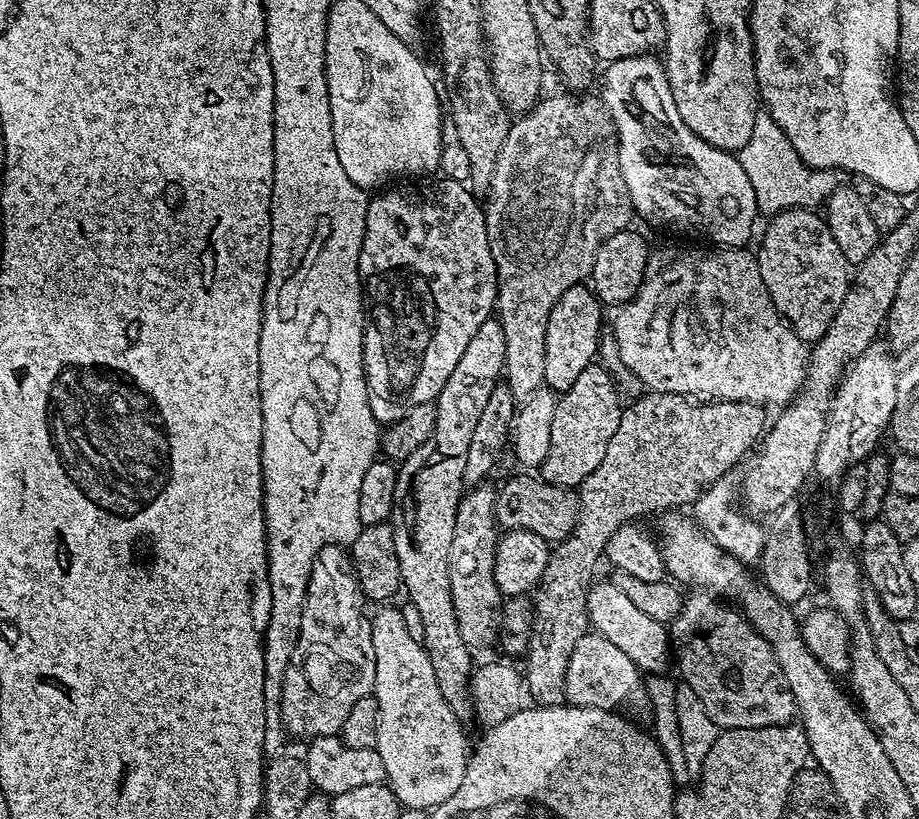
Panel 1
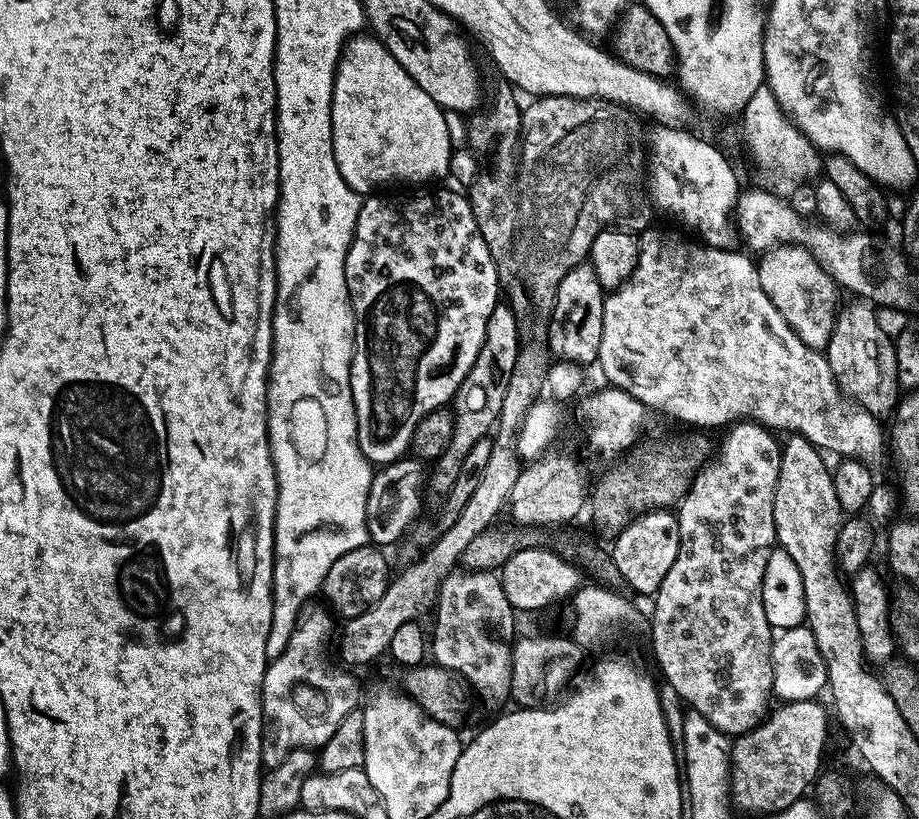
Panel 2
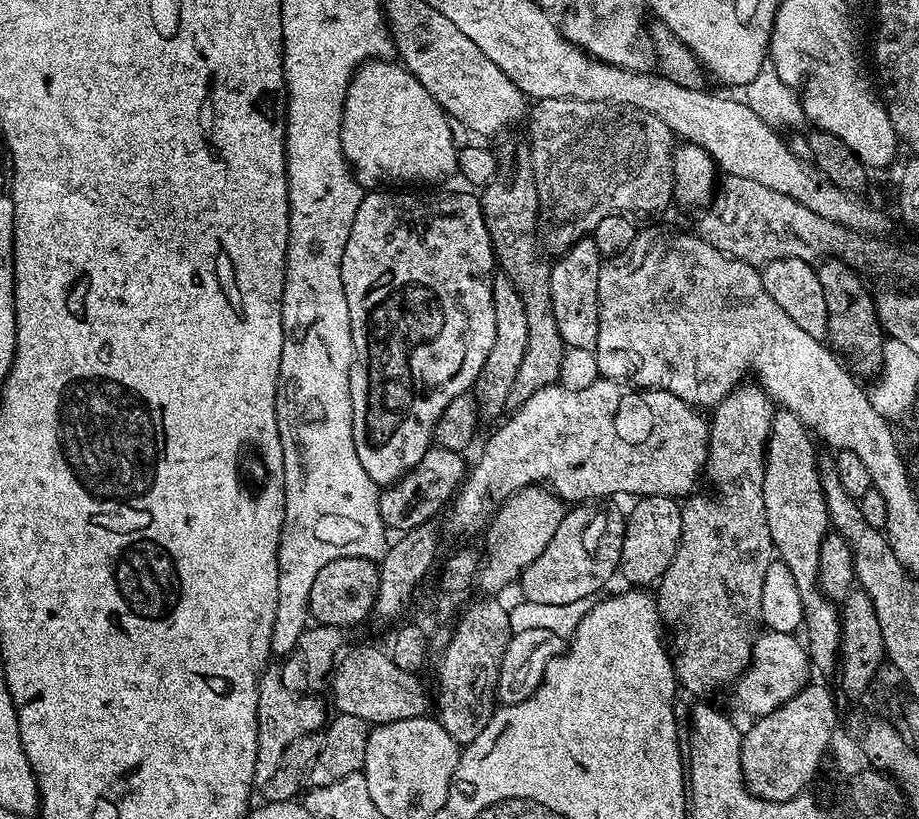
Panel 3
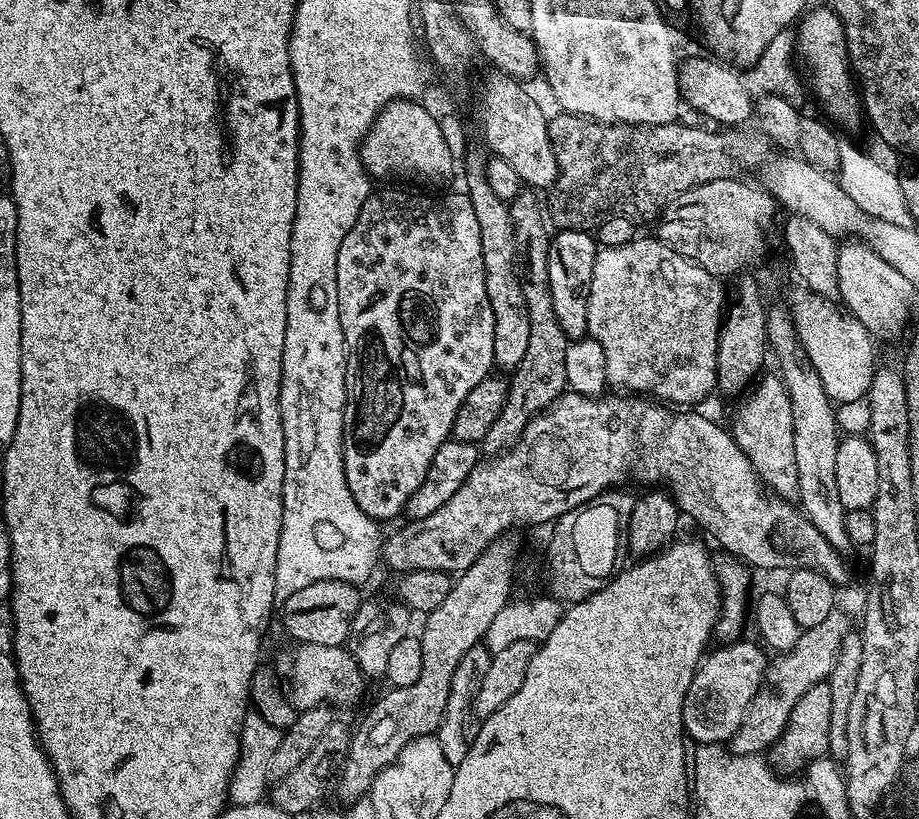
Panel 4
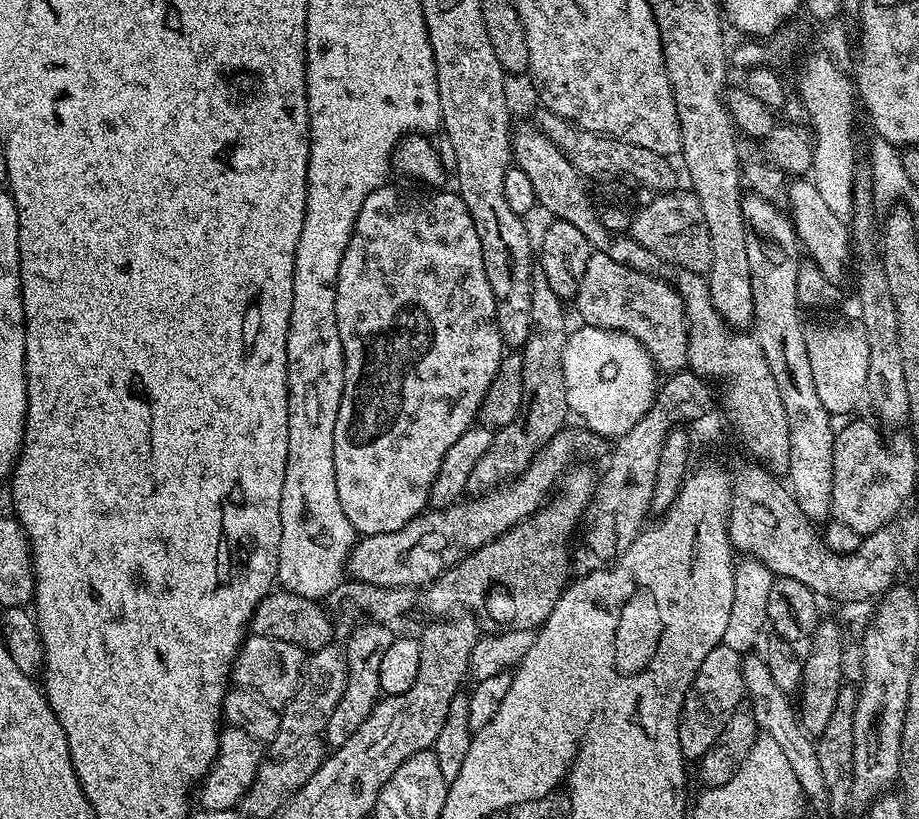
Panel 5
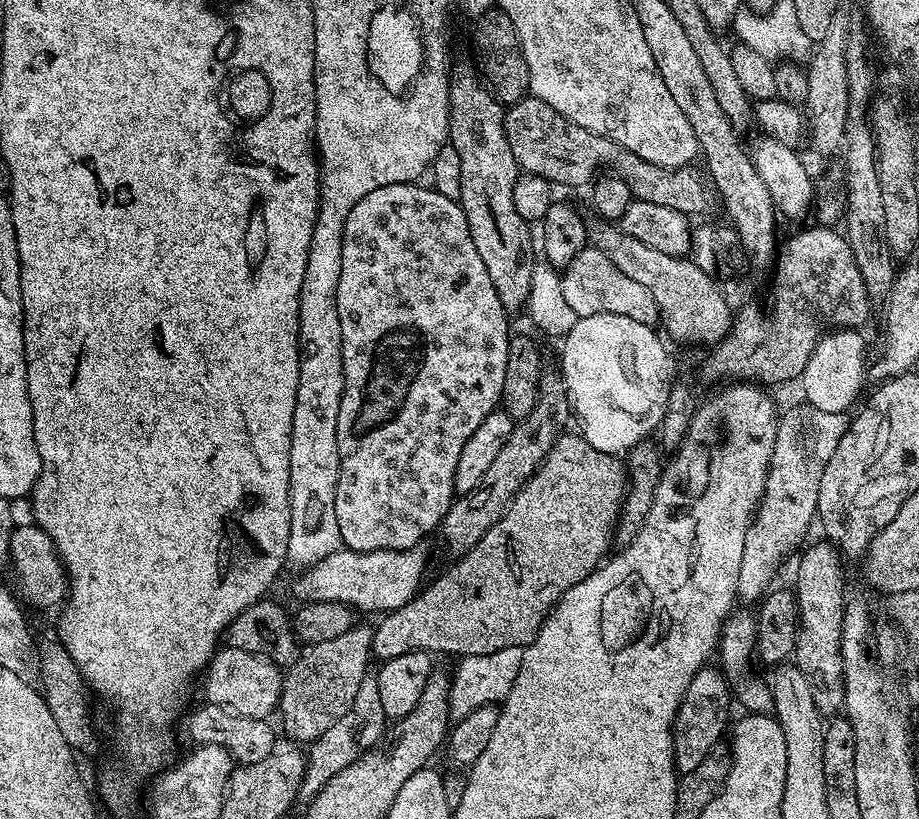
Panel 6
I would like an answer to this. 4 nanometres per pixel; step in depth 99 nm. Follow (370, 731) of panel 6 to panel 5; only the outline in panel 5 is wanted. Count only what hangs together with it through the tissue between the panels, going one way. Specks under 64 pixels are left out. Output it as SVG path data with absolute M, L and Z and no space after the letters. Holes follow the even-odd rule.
M361 626L351 633L348 644L343 645L344 657L348 662L348 677L346 678L346 690L342 698L338 698L338 706L334 706L334 714L330 714L328 724L322 733L323 739L333 749L340 748L366 718L370 718L370 710L382 698L380 683L378 682L378 670L382 667L382 657L386 650L390 650L394 639L393 629L388 626Z

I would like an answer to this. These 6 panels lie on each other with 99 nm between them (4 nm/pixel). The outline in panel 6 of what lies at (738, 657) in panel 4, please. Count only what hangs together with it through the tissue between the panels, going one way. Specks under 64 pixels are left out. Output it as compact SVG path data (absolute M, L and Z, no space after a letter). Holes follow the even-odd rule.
M705 666L698 670L698 674L694 674L690 686L686 686L686 694L682 698L672 727L672 745L677 773L683 774L694 770L706 758L708 752L721 743L720 735L723 732L725 735L730 724L728 703L731 705L733 700L725 673L719 667Z

